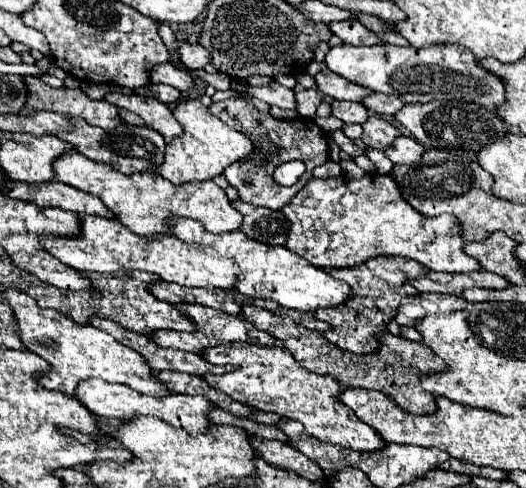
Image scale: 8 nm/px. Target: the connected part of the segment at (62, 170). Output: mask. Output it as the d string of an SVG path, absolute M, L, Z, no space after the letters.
M79 152L61 154L57 160L53 160L53 170L59 182L97 196L115 214L115 220L119 220L125 228L129 228L131 232L139 236L167 234L167 228L165 228L167 216L185 216L185 218L197 220L203 224L205 230L215 234L239 230L239 224L241 224L239 212L231 208L229 198L213 180L187 182L187 184L175 186L155 172L147 170L137 174L123 174L111 168L109 164L87 160Z

